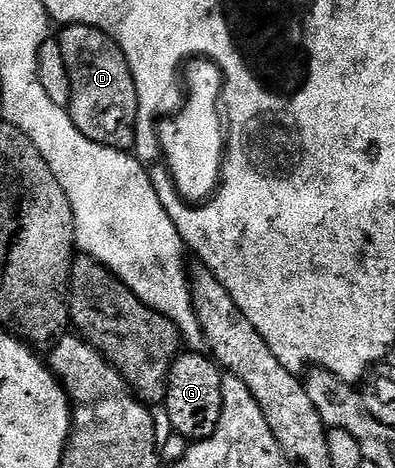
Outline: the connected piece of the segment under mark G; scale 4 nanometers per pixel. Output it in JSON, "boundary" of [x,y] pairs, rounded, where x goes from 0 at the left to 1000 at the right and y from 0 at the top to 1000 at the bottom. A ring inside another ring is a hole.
{"boundary":[[[456,752],[433,776],[423,803],[423,900],[443,925],[476,934],[476,944],[516,942],[539,925],[554,902],[565,865],[565,810],[570,797],[532,761]]]}

